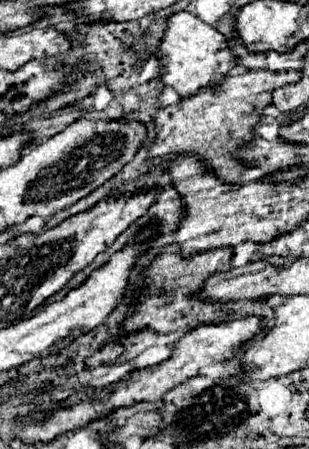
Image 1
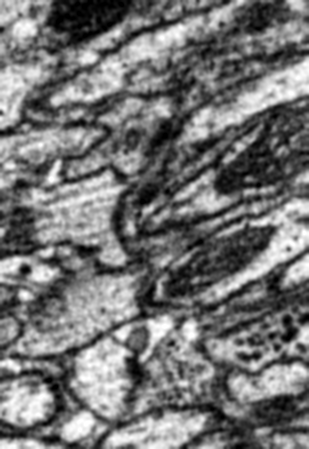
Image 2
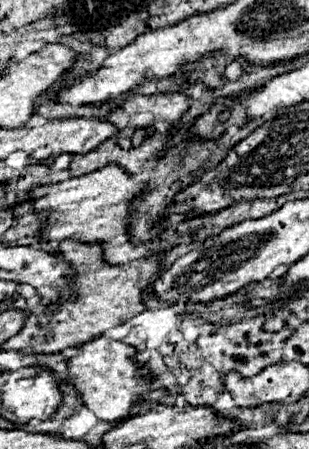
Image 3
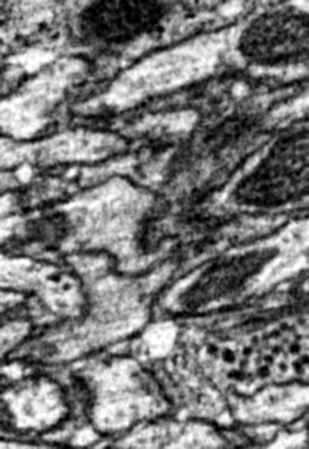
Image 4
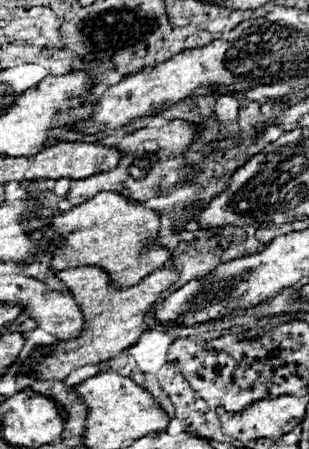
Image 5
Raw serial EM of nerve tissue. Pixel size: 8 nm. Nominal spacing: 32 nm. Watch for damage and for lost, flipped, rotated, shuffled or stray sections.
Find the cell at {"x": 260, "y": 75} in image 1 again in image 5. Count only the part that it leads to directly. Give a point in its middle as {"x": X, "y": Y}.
{"x": 115, "y": 317}

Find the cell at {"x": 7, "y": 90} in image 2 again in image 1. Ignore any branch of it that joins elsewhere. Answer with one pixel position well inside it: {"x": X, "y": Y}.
{"x": 303, "y": 324}

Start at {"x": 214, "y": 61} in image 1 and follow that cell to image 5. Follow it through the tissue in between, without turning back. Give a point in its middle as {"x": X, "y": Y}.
{"x": 119, "y": 412}

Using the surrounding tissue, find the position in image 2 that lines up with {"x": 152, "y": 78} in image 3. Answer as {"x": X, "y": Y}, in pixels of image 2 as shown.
{"x": 147, "y": 78}

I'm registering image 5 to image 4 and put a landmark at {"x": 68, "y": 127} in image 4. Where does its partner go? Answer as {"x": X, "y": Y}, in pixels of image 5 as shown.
{"x": 55, "y": 144}

